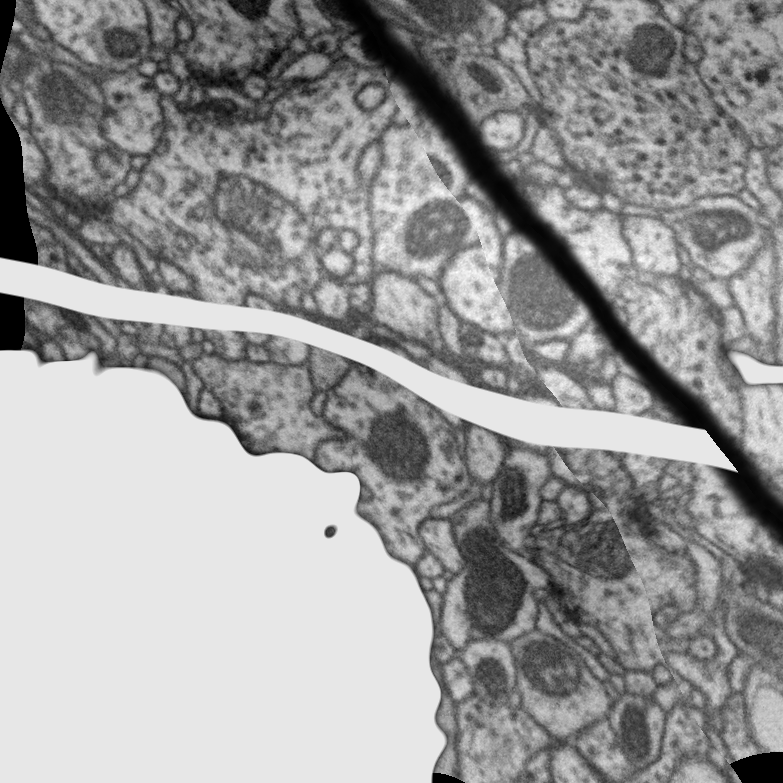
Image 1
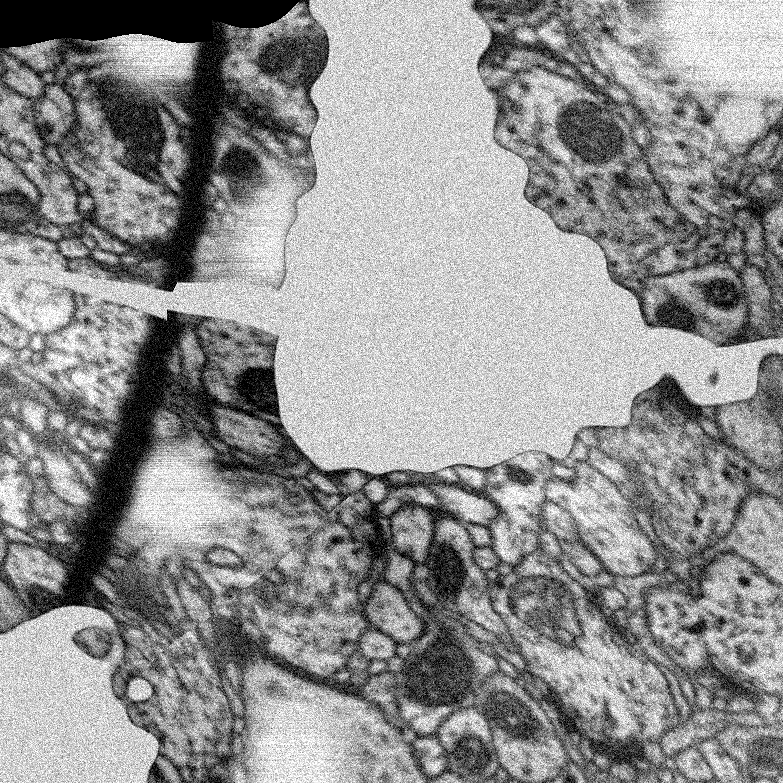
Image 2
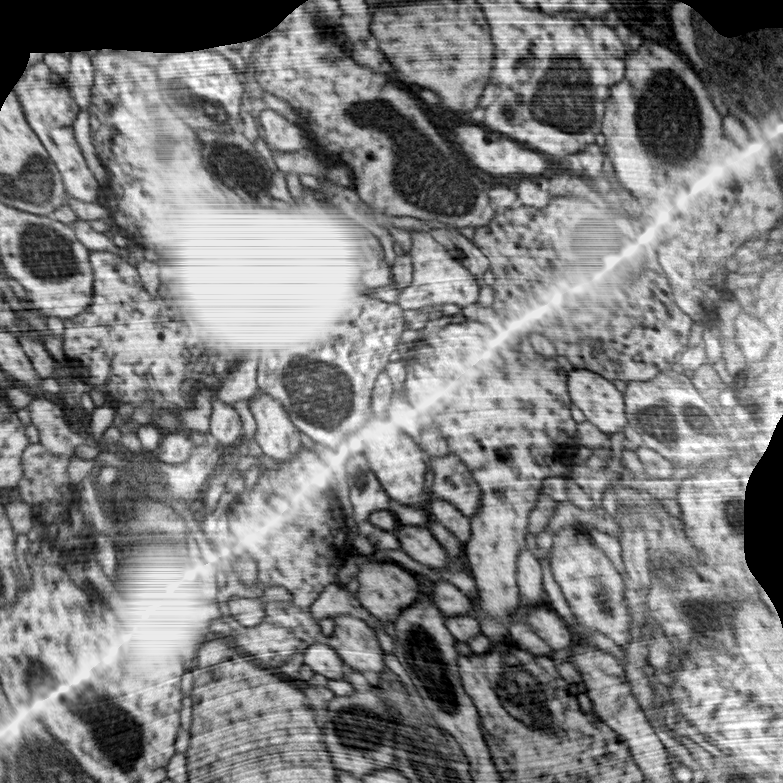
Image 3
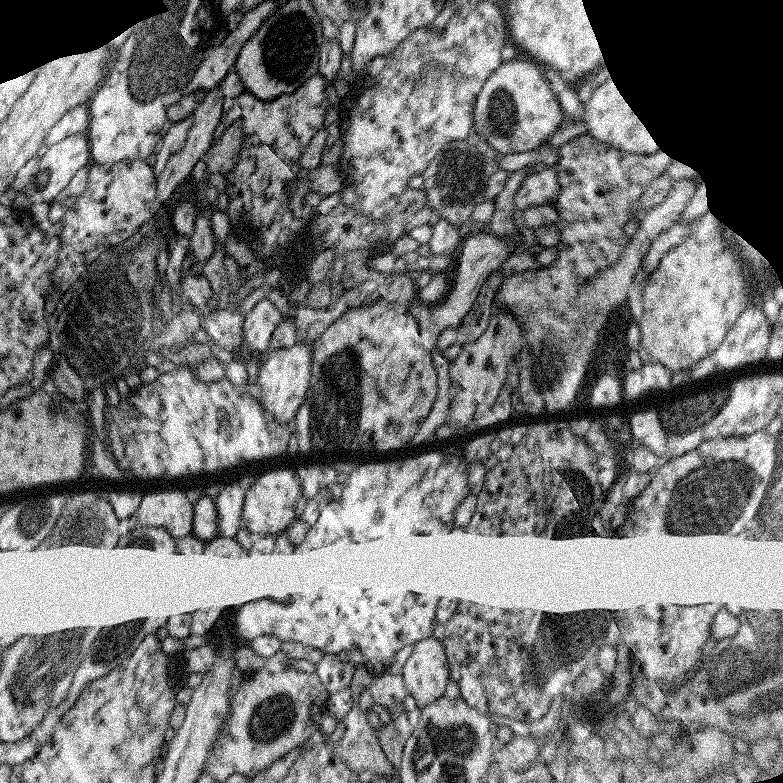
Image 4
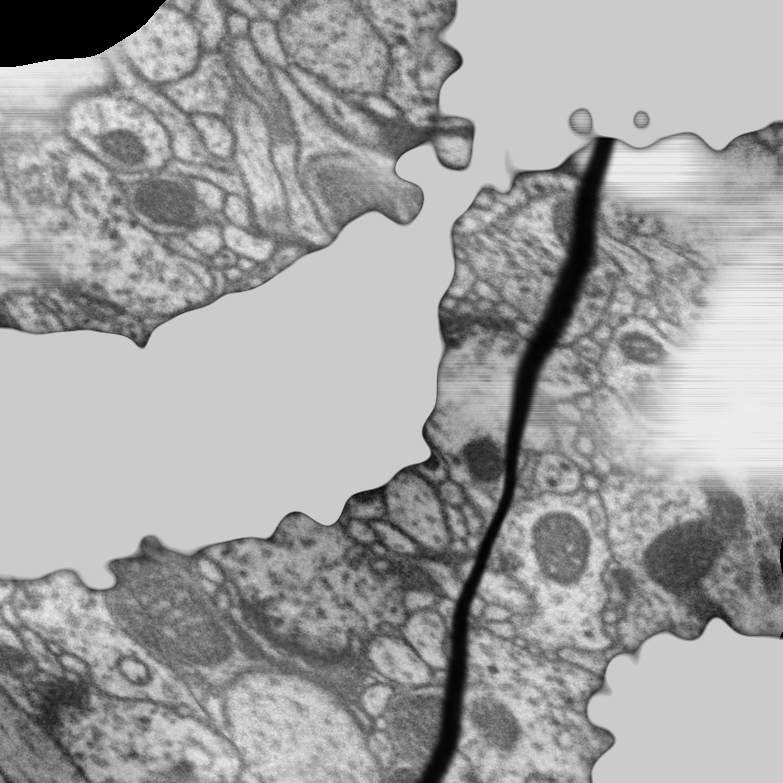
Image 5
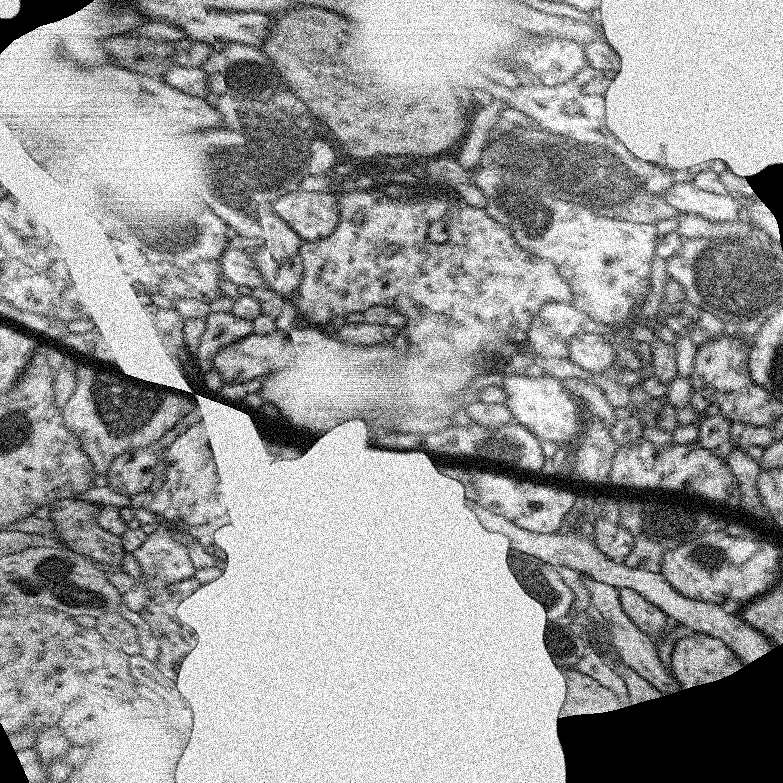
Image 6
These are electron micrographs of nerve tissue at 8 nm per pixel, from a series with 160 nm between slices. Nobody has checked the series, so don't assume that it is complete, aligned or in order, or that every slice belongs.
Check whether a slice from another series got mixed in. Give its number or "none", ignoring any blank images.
none

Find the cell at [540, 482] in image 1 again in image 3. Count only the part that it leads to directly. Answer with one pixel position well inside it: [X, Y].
[427, 651]

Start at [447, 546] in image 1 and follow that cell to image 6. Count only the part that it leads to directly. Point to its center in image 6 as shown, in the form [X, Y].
[312, 216]

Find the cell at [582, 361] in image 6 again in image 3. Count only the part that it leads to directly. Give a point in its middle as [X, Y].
[225, 424]

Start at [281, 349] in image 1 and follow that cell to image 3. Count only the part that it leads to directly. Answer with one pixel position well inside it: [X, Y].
[176, 449]

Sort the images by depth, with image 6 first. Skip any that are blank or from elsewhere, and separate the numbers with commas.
6, 5, 4, 3, 2, 1

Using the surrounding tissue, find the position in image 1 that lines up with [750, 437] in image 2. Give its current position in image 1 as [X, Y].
[774, 350]

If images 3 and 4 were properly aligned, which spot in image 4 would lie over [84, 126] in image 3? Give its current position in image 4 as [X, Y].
[419, 25]

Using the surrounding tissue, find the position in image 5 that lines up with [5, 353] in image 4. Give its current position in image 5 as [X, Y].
[205, 754]

